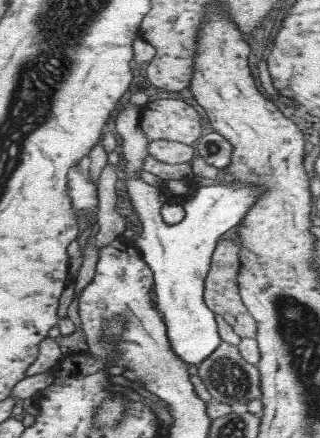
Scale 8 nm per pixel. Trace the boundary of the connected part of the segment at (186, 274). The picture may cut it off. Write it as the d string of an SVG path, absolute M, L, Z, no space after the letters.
M128 103L116 116L114 124L116 132L122 139L122 155L126 160L124 173L128 200L142 226L142 231L133 245L144 263L151 269L156 295L155 309L162 313L170 350L187 366L197 367L216 350L221 341L214 313L203 302L203 283L209 270L211 253L218 237L241 221L246 212L254 206L256 197L263 191L254 184L238 180L226 182L224 185L196 185L196 189L182 206L184 217L177 224L167 226L161 218L161 207L166 203L167 197L158 187L150 186L135 176L136 171L141 170L143 159L148 154L148 141L140 130L140 108Z

